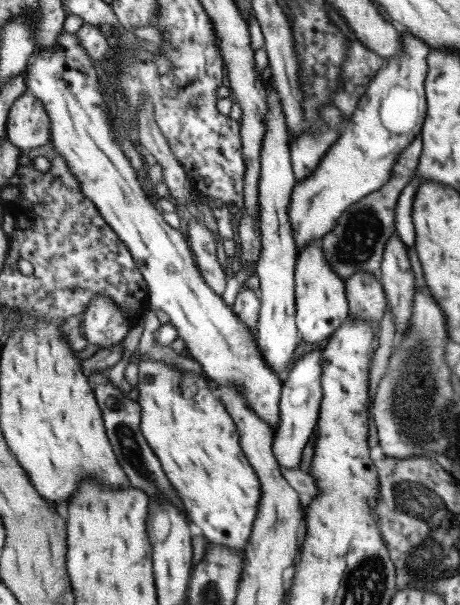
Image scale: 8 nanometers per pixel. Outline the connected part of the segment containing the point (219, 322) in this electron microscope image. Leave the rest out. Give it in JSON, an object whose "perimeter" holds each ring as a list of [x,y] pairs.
{"perimeter":[[[62,32],[60,39],[53,47],[45,47],[32,57],[29,69],[26,71],[26,87],[28,92],[36,95],[50,115],[51,129],[50,144],[60,152],[68,162],[70,169],[78,178],[82,191],[95,203],[98,211],[112,226],[112,229],[125,241],[128,249],[133,253],[138,269],[145,274],[148,284],[151,307],[157,314],[166,312],[169,321],[178,330],[179,338],[185,344],[184,354],[196,360],[202,367],[202,372],[215,385],[235,385],[253,406],[253,410],[269,422],[275,431],[281,424],[281,395],[283,392],[283,379],[278,372],[262,356],[259,341],[244,323],[244,320],[234,311],[233,305],[226,305],[224,297],[208,285],[201,269],[198,267],[192,246],[188,239],[170,227],[162,213],[154,207],[148,199],[146,190],[141,184],[137,170],[134,169],[128,154],[118,144],[114,136],[112,125],[109,124],[109,115],[106,114],[106,101],[104,91],[98,83],[98,71],[87,49],[81,44],[76,33]]]}

